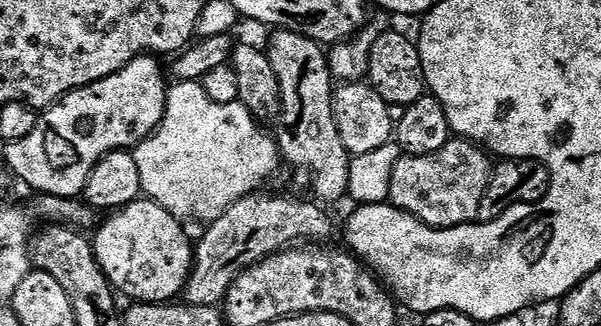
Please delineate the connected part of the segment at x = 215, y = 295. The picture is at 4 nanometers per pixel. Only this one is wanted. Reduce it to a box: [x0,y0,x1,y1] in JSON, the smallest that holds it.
[182,194,332,308]

